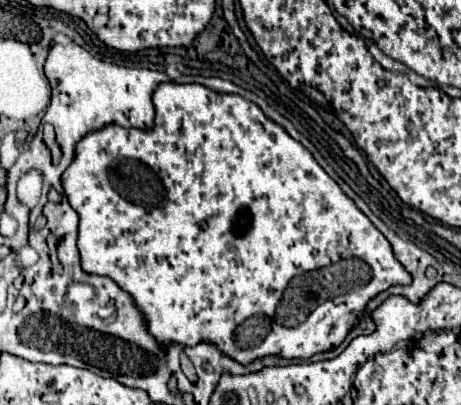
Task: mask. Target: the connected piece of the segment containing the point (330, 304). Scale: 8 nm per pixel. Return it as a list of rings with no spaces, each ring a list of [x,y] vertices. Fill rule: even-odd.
[[[165,82],[159,84],[153,92],[153,104],[155,104],[155,124],[151,130],[139,130],[139,128],[121,128],[119,124],[107,124],[105,128],[99,128],[97,132],[89,132],[77,142],[73,164],[67,166],[67,170],[61,176],[61,184],[65,190],[65,196],[73,210],[79,214],[79,238],[77,246],[81,252],[81,266],[87,274],[97,276],[109,276],[117,282],[121,290],[131,294],[135,306],[141,310],[143,320],[147,324],[147,330],[157,340],[161,348],[167,350],[169,344],[181,344],[181,346],[197,346],[201,340],[211,342],[217,346],[217,350],[223,356],[229,356],[237,360],[239,364],[251,364],[253,360],[259,360],[263,356],[281,356],[281,358],[311,358],[319,352],[329,352],[337,348],[345,336],[353,330],[353,326],[359,322],[359,314],[365,312],[371,298],[385,292],[391,286],[397,284],[409,284],[411,276],[405,272],[401,262],[393,256],[391,244],[385,240],[385,236],[371,224],[371,220],[355,206],[355,202],[343,194],[339,184],[315,162],[311,152],[297,140],[293,140],[283,126],[277,122],[271,122],[257,104],[245,100],[237,94],[217,94],[201,84],[177,84],[177,82]],[[347,260],[361,260],[367,266],[347,266],[345,274],[341,272],[341,280],[337,282],[323,282],[321,270],[329,268],[331,264],[347,262]]]

